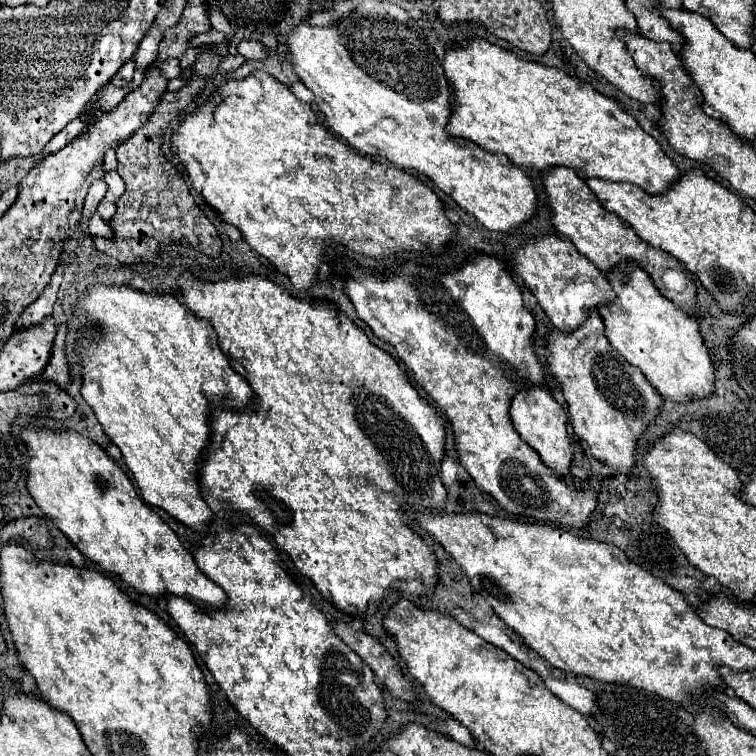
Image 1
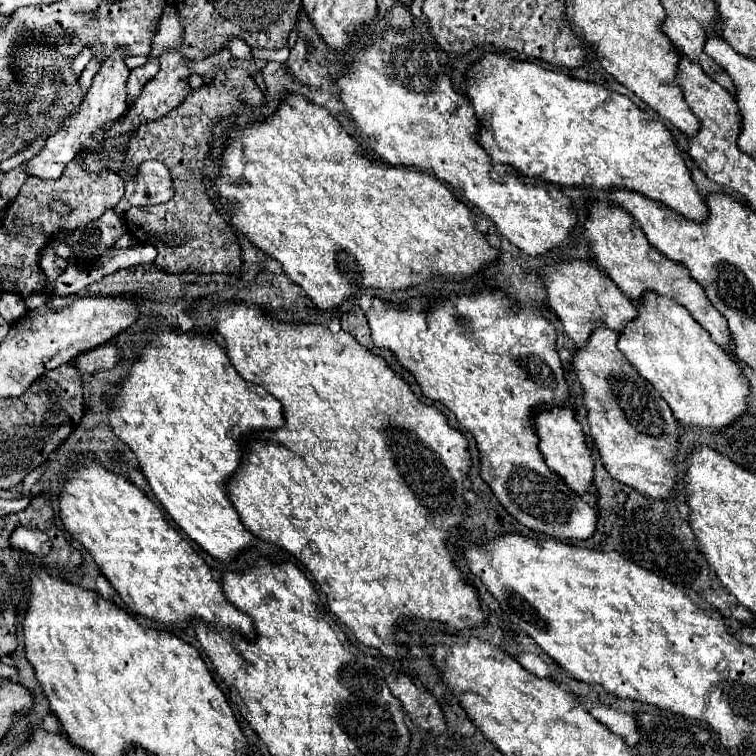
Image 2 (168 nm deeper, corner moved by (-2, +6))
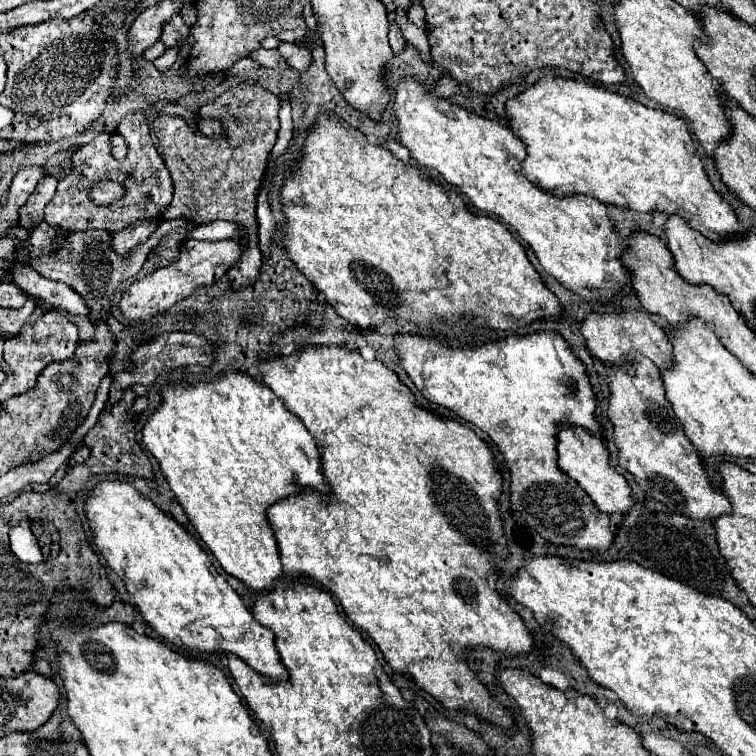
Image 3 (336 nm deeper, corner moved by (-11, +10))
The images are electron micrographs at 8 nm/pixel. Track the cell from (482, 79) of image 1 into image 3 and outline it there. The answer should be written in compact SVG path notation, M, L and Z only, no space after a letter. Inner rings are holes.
M553 76L539 80L523 94L511 98L507 102L507 114L511 118L513 132L527 144L527 158L521 164L523 172L543 192L559 196L587 194L603 204L615 204L635 212L681 216L691 224L691 228L713 242L743 234L743 226L731 204L725 202L709 182L683 118L665 110L647 108L601 86Z

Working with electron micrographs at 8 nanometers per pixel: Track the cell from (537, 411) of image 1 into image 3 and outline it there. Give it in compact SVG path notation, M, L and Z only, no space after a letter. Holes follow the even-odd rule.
M563 426L559 430L559 468L569 474L573 480L579 482L579 486L589 494L589 498L595 502L595 506L601 512L607 514L627 514L635 500L631 496L629 482L609 464L609 452L603 446L599 436L589 434L585 428L579 426Z

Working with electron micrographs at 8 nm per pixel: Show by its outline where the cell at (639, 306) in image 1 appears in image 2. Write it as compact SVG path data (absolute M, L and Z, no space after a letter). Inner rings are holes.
M646 292L636 304L638 318L618 334L618 350L668 402L680 424L722 430L746 410L750 384L730 354L712 342L686 308Z

